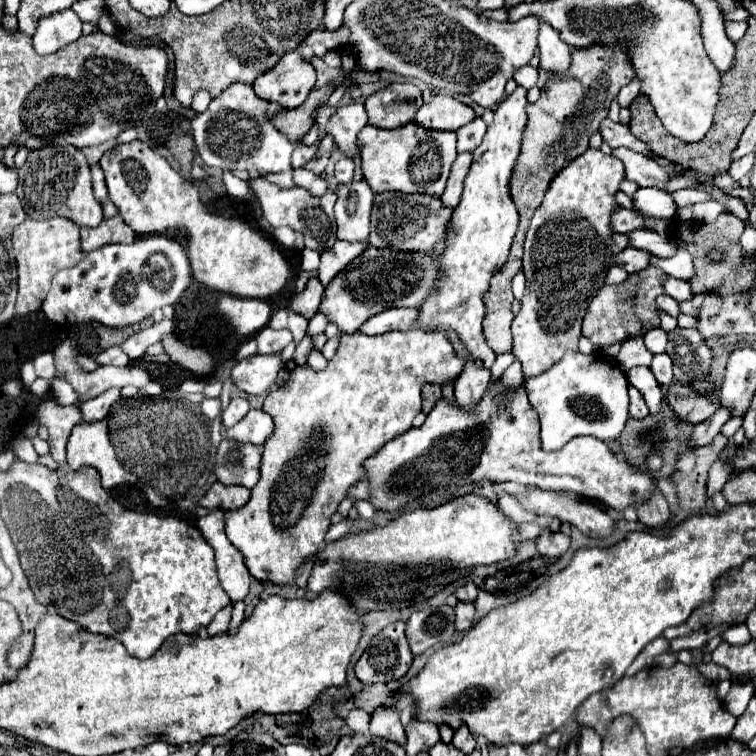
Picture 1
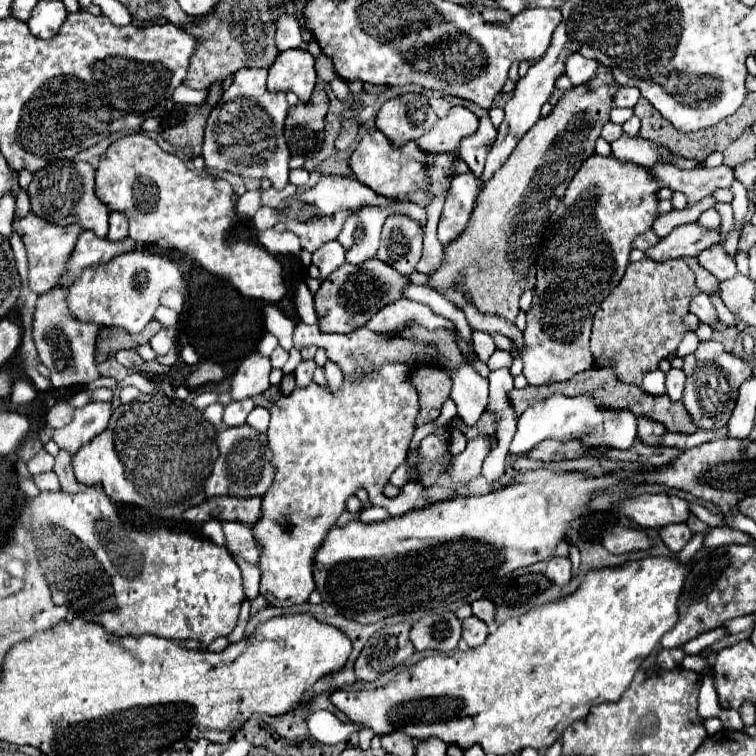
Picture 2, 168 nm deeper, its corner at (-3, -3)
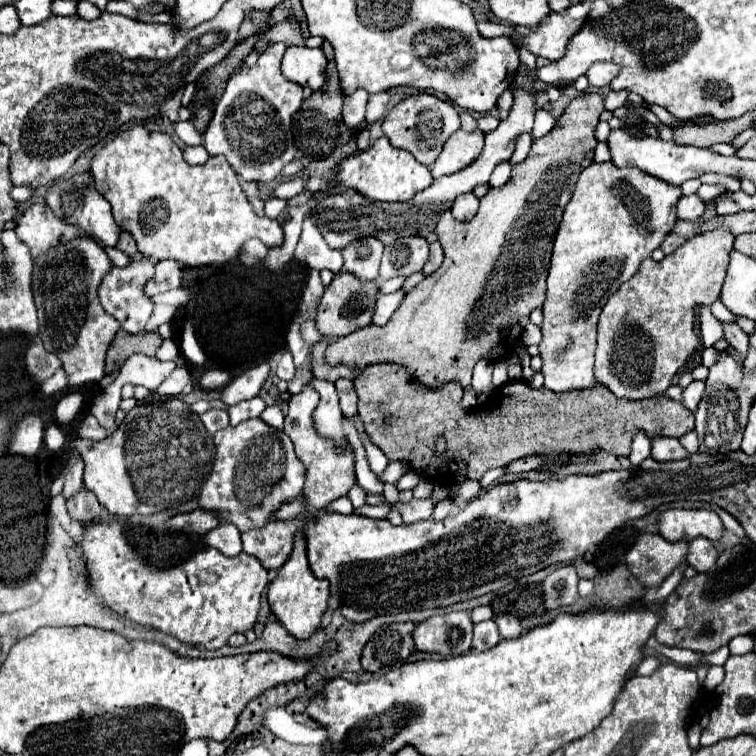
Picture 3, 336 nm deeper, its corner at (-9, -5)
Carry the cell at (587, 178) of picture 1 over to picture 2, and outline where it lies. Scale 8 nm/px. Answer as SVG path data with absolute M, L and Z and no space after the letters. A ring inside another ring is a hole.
M590 155L570 181L558 209L552 213L540 257L536 263L536 287L530 311L526 311L524 345L520 357L524 361L524 377L530 385L548 385L556 381L568 381L576 373L594 365L592 351L588 347L592 319L596 309L608 297L608 293L620 283L628 265L628 253L632 239L650 229L656 213L656 191L660 185L650 179L648 171L640 165L616 161L616 157Z

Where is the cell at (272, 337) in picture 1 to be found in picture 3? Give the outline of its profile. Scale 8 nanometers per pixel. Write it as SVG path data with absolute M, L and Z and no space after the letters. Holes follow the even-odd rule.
M286 353L282 359L280 359L280 363L278 363L278 369L276 369L276 375L280 377L280 379L284 379L284 381L290 381L292 377L294 377L294 363L292 363L292 355L290 353Z

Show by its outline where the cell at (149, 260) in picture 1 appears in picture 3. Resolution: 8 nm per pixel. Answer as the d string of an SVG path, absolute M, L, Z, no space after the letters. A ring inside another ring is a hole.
M138 257L138 259L132 259L128 267L122 267L122 269L120 267L112 267L106 273L106 277L102 279L102 285L98 289L102 307L104 307L104 311L108 311L108 315L112 315L114 319L118 319L118 323L122 325L122 329L128 331L128 333L142 333L146 321L152 315L154 303L142 291L144 285L152 277L154 277L154 265L146 257Z

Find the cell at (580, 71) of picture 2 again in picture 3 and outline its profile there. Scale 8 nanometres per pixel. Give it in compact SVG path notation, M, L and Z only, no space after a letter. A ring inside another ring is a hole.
M594 63L588 69L588 81L592 87L608 87L610 81L620 73L620 65L616 63Z

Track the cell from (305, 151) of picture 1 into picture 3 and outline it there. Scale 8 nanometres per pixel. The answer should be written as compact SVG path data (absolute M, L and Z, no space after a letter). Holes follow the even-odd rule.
M306 177L304 179L292 179L292 181L282 181L274 187L272 191L272 197L282 197L282 199L292 199L296 197L298 193L302 193L304 185L306 185Z

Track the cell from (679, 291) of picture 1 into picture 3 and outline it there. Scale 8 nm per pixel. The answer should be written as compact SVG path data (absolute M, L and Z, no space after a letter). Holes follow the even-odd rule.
M726 323L726 341L740 353L740 355L748 355L748 347L750 347L750 339L748 335L736 325L736 323Z

